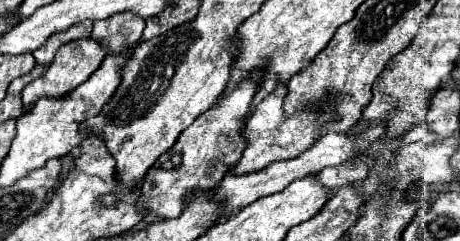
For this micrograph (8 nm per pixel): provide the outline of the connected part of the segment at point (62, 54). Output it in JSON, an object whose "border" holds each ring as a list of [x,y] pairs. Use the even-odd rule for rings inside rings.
{"border":[[[92,38],[64,44],[56,52],[56,58],[46,68],[46,72],[40,78],[32,80],[28,86],[24,86],[24,90],[22,90],[22,104],[26,106],[26,104],[32,104],[32,102],[36,102],[40,98],[64,98],[64,96],[68,96],[74,88],[78,88],[82,82],[86,82],[92,76],[92,72],[102,64],[104,56],[106,56],[104,48],[96,40],[92,40]]]}

